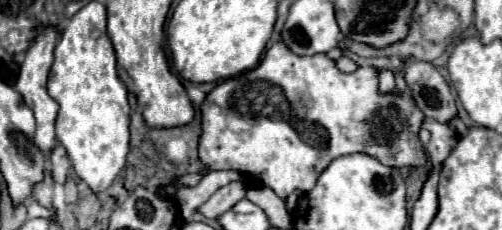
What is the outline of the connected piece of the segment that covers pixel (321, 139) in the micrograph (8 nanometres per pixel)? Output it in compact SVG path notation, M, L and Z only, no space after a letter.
M279 40L265 52L257 68L225 80L209 92L201 106L203 134L199 142L199 158L209 170L239 170L247 176L249 184L269 186L279 198L285 200L293 190L309 192L319 174L335 158L345 154L369 154L389 168L409 170L425 166L427 154L419 140L423 120L425 114L409 92L379 92L379 74L375 66L357 68L351 74L343 74L325 54L295 56L293 52L287 52Z

